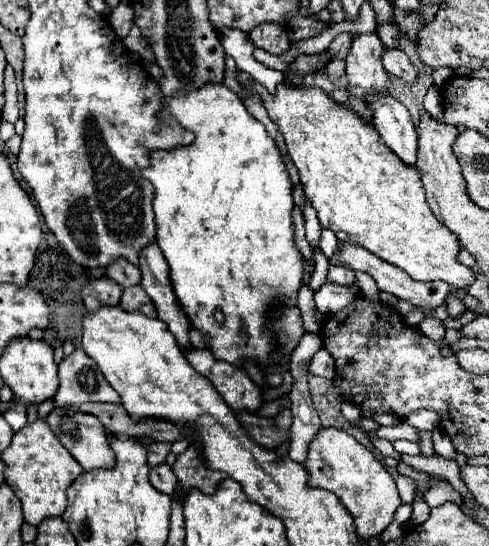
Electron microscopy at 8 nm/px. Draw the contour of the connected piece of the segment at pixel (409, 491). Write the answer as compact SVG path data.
M399 475L396 480L396 486L399 491L400 498L402 499L402 503L413 504L417 489L414 481L409 477Z

